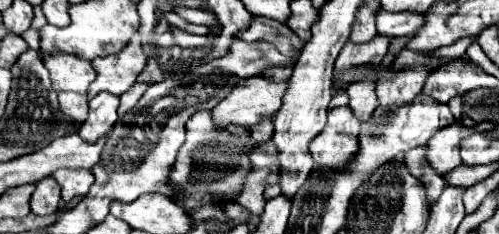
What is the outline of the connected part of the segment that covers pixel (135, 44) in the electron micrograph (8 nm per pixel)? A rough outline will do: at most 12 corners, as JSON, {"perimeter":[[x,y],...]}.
{"perimeter":[[138,39],[118,55],[92,59],[100,91],[120,97],[136,83],[148,57]]}

